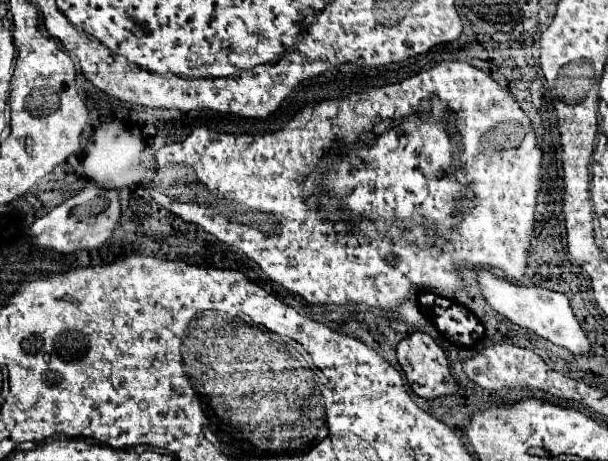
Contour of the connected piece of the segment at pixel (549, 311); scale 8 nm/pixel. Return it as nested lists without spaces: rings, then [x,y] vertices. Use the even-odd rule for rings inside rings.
[[[479,272],[477,282],[481,286],[481,294],[483,294],[485,302],[491,304],[491,308],[497,310],[501,316],[509,318],[513,324],[533,330],[537,336],[541,336],[557,346],[563,346],[563,348],[571,350],[573,354],[589,352],[589,340],[587,340],[585,332],[581,330],[575,314],[571,312],[571,306],[569,306],[569,300],[565,294],[559,294],[559,292],[553,292],[547,288],[537,288],[537,286],[531,286],[531,288],[517,286],[491,272]]]

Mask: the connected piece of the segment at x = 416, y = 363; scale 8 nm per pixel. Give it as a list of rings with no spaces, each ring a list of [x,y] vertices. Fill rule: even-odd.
[[[413,332],[411,336],[403,338],[397,348],[397,362],[403,368],[407,382],[411,386],[411,390],[421,396],[421,398],[437,398],[437,396],[447,396],[447,394],[455,394],[457,392],[457,382],[449,372],[449,362],[445,358],[445,352],[441,350],[441,346],[425,332]]]

